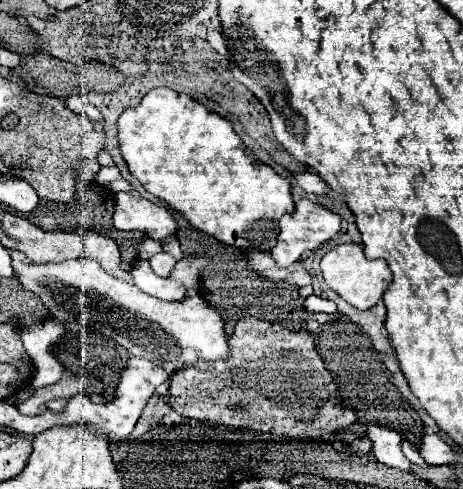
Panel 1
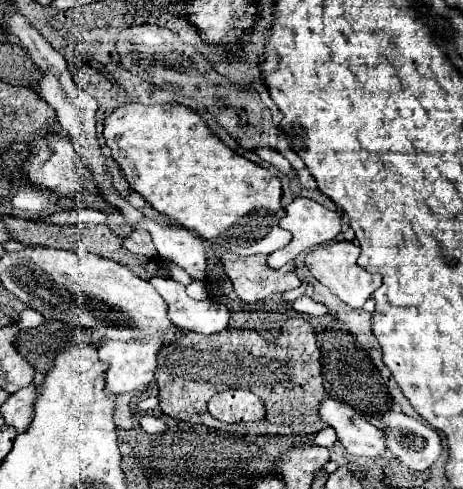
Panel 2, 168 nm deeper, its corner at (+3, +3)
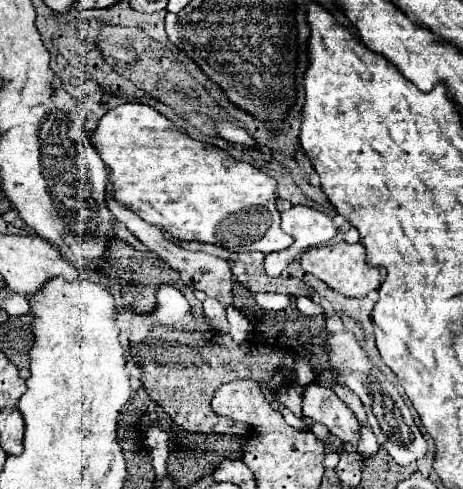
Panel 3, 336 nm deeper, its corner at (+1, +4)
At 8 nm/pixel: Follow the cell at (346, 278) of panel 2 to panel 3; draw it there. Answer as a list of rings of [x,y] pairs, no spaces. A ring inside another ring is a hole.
[[[338,242],[332,246],[318,246],[318,248],[310,248],[302,258],[300,258],[300,266],[304,268],[304,272],[320,278],[322,282],[326,282],[332,290],[350,296],[350,298],[362,298],[372,290],[378,290],[382,284],[382,272],[380,268],[368,266],[366,264],[366,248],[358,242],[358,244],[348,244],[348,242]]]

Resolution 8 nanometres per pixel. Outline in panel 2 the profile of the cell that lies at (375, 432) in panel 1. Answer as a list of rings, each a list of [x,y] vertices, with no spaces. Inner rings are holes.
[[[326,399],[320,405],[320,417],[330,427],[336,429],[336,435],[338,435],[340,443],[346,449],[350,449],[350,453],[366,455],[366,457],[384,455],[380,451],[374,451],[374,449],[378,449],[378,447],[386,449],[386,433],[382,433],[382,429],[378,429],[376,425],[368,423],[362,413],[354,411],[346,403]],[[348,443],[352,443],[352,445],[348,447]],[[362,443],[378,443],[378,445],[362,445]],[[358,447],[360,447],[360,451],[358,451]],[[362,447],[368,447],[372,451],[362,451]]]

